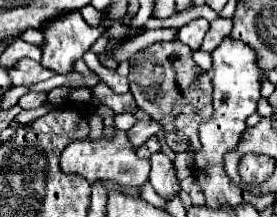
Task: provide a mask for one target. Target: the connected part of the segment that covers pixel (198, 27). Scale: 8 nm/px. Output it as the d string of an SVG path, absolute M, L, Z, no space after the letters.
M198 18L198 20L194 20L194 22L190 22L190 24L186 24L186 26L180 28L178 40L184 42L184 44L188 44L192 50L198 50L202 46L202 38L208 32L208 28L210 28L208 20Z

